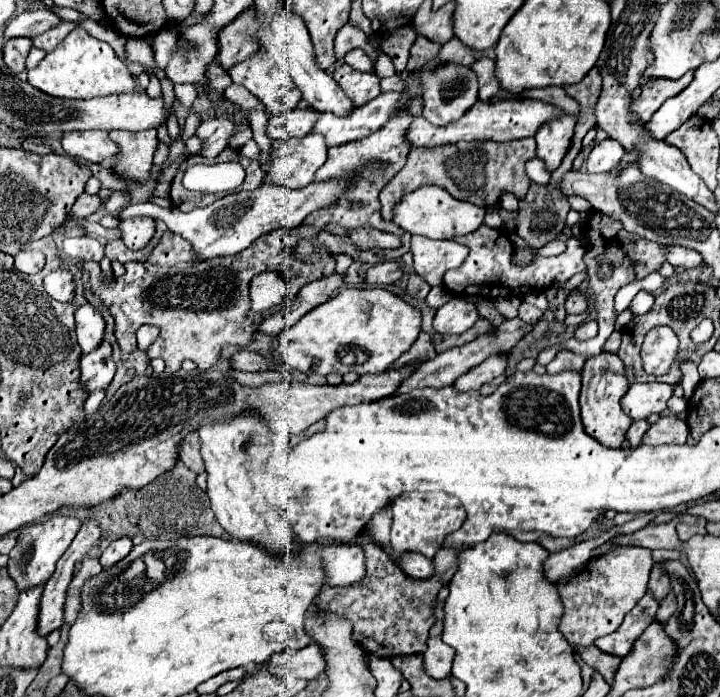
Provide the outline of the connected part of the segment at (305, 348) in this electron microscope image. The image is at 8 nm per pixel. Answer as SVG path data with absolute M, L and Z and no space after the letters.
M343 289L333 299L325 301L323 305L309 311L301 321L283 329L273 341L273 355L279 363L287 365L289 369L297 369L301 373L319 373L327 377L329 373L345 375L349 371L357 375L365 373L383 373L391 363L395 363L409 347L415 343L421 331L421 313L407 305L403 299L393 295L387 289Z

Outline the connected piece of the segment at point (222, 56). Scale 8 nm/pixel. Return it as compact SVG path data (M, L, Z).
M245 11L237 17L237 21L229 23L225 31L219 35L219 65L223 71L229 71L233 65L245 61L249 55L253 55L259 45L255 43L255 31L259 27L259 21L255 19L253 11Z

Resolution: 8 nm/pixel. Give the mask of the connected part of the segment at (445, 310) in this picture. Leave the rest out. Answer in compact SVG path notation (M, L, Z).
M453 297L449 303L437 309L433 329L441 335L461 335L467 329L471 329L477 319L479 315L473 303L465 301L463 297Z

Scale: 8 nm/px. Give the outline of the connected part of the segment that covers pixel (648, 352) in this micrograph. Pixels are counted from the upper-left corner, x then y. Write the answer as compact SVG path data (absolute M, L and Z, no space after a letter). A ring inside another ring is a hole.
M655 327L643 343L643 367L647 373L663 375L669 371L677 355L677 335L669 327Z

